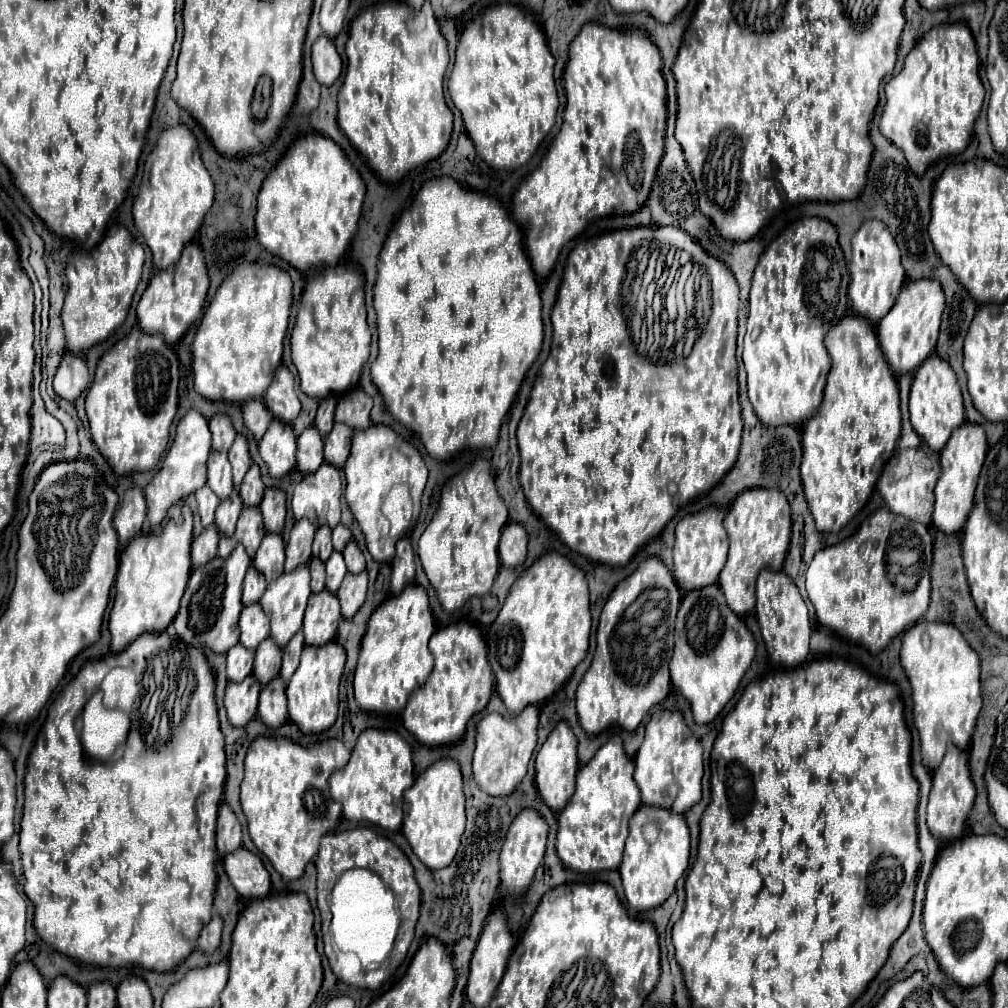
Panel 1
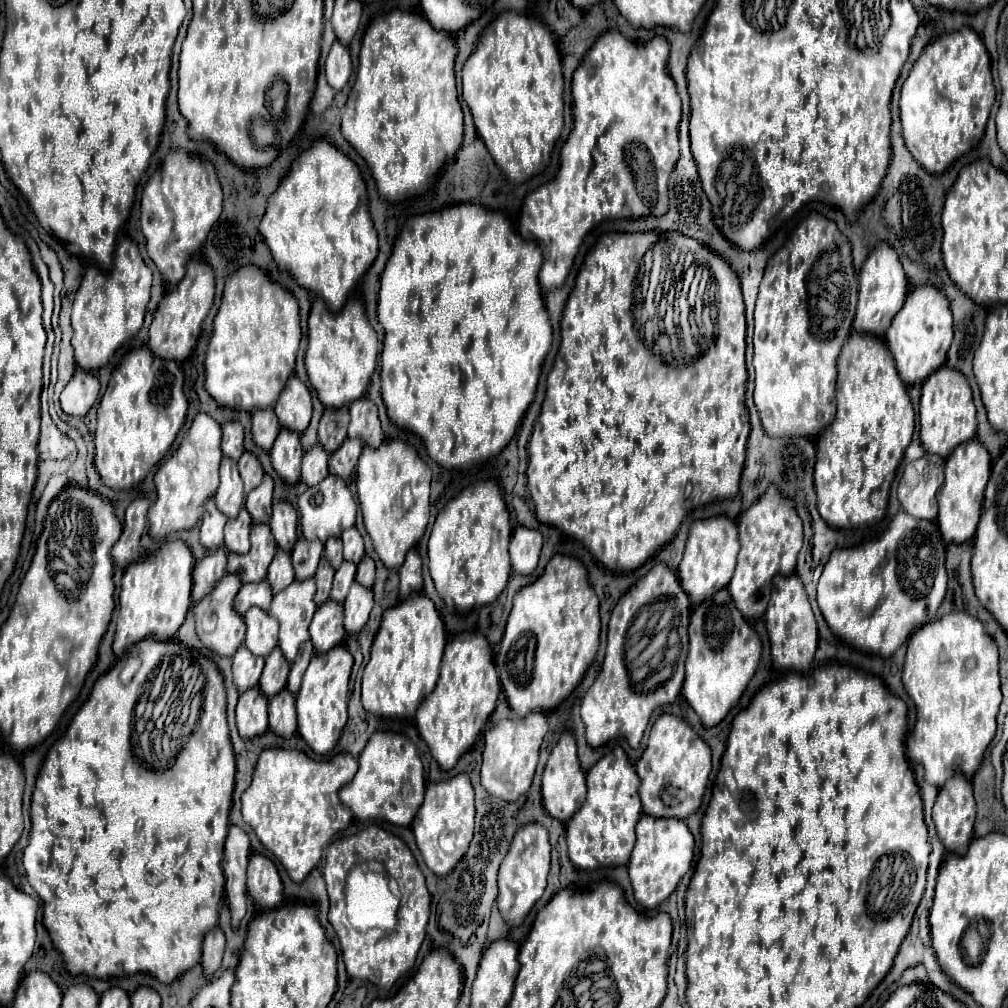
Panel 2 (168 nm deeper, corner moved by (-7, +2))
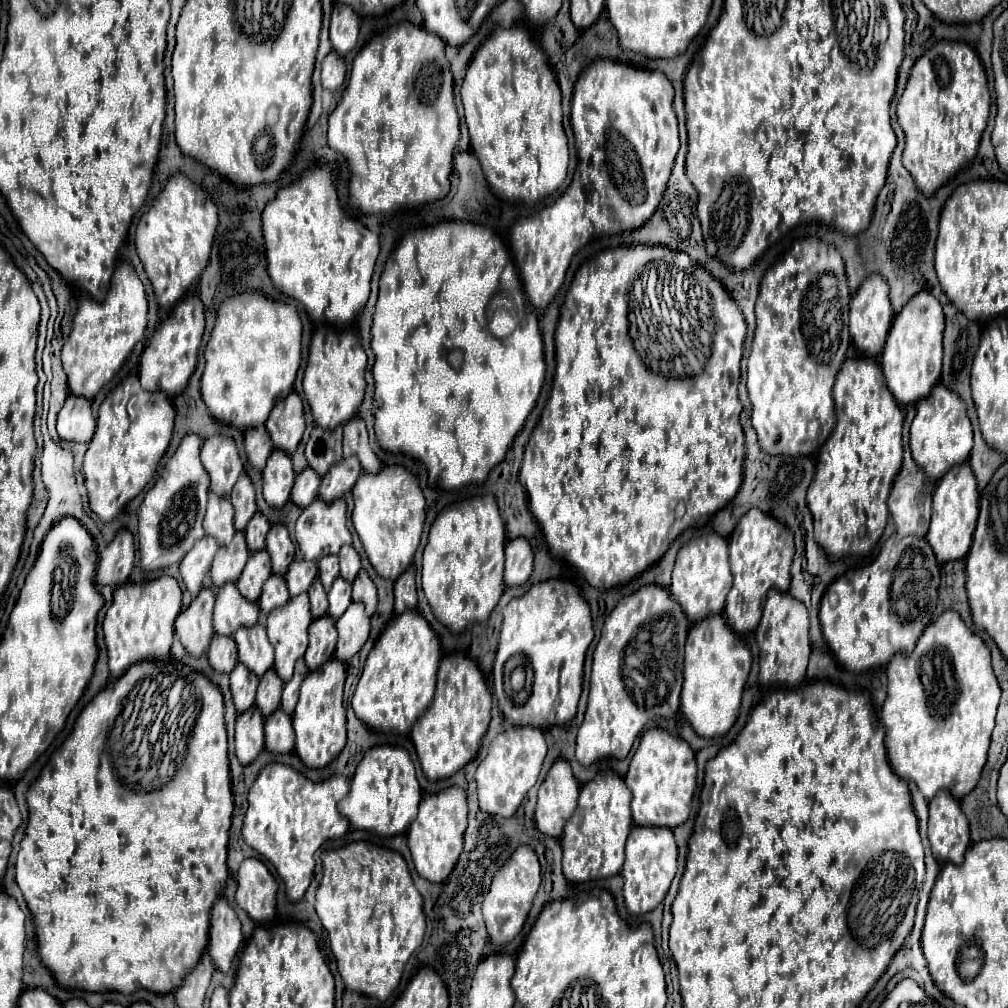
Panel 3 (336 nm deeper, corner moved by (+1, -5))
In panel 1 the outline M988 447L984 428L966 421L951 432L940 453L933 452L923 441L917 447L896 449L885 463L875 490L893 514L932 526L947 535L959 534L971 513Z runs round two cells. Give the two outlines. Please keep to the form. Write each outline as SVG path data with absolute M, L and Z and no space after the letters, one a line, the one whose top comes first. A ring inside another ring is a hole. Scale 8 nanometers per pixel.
M969 421L951 432L951 437L940 450L941 474L934 488L933 530L947 535L959 534L973 507L975 489L988 452L984 428Z
M920 442L917 447L896 449L893 456L885 463L876 489L893 514L906 516L912 521L925 526L932 526L934 512L934 488L941 474L940 453L933 452L929 445Z

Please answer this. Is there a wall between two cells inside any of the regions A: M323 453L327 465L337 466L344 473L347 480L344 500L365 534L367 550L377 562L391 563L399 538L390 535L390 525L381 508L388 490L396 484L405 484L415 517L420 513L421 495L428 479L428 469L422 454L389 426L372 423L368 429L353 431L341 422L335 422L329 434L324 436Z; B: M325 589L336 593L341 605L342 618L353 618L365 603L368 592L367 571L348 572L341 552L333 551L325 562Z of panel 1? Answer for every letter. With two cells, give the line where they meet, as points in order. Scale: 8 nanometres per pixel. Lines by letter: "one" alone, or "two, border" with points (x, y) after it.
A: two, border (354, 431), (351, 436), (349, 453), (341, 470)
B: two, border (347, 570), (342, 581), (336, 592)

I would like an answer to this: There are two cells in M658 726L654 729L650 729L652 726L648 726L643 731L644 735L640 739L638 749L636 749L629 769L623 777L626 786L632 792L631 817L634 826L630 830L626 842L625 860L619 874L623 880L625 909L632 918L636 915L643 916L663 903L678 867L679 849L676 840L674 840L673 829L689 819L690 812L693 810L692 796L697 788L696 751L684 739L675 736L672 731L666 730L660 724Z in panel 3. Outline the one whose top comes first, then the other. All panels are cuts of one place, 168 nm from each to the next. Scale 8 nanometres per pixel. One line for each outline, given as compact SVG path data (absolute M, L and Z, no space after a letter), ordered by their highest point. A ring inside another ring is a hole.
M660 724L658 726L654 729L650 729L652 726L648 726L643 731L644 735L640 739L638 749L636 749L623 779L629 791L632 792L631 817L633 824L635 826L667 827L669 830L673 830L689 819L690 812L693 810L692 796L697 788L696 751L684 739L675 736L672 731L666 730Z
M634 825L630 830L625 860L619 871L623 880L625 909L630 917L643 916L663 903L678 867L679 849L674 839L673 830L667 827Z

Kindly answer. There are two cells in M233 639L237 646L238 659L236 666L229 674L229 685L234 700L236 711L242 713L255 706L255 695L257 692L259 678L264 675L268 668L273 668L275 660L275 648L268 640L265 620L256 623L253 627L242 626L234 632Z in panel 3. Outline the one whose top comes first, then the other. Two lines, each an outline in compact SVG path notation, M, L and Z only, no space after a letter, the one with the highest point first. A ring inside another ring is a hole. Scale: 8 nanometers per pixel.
M264 619L253 627L238 628L233 639L237 646L238 659L249 671L260 678L268 668L273 668L275 648L268 640Z
M240 660L229 674L229 685L236 711L242 713L255 706L255 695L259 684L259 677L249 671Z

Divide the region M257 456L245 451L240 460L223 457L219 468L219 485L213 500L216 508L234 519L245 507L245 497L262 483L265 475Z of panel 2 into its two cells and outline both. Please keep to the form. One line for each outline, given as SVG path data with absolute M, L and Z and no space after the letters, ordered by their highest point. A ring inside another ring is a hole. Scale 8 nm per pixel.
M248 451L242 454L240 460L237 461L237 466L243 481L243 491L245 496L247 496L262 483L265 473L257 456Z
M223 457L219 468L219 485L213 497L216 508L229 519L234 519L245 507L245 497L237 461Z

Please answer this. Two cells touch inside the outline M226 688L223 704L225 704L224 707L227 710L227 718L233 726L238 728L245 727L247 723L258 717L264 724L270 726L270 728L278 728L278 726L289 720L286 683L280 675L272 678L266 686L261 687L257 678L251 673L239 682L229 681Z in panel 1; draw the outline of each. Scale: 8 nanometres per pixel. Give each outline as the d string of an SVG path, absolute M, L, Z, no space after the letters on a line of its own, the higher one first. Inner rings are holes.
M253 674L239 682L227 684L223 704L233 726L242 728L256 717L261 684Z
M280 675L261 687L256 717L270 728L278 728L289 720L286 683Z

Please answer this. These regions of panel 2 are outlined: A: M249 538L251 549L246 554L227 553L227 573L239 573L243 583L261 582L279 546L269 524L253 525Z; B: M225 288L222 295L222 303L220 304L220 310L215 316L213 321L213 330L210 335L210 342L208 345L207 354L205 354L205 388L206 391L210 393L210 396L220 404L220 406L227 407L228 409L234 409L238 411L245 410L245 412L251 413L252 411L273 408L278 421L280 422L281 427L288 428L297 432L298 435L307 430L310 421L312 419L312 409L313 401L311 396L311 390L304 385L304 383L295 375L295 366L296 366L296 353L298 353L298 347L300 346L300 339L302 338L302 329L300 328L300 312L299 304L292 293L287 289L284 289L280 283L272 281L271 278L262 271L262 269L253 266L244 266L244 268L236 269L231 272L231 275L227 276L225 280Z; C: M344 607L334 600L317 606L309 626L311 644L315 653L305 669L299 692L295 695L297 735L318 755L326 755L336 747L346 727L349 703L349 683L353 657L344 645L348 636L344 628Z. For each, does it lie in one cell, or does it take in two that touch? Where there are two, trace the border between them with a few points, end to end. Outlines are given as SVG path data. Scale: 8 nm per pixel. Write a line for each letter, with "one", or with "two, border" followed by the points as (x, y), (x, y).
A: one
B: two, border (294, 375), (281, 389), (273, 407)
C: two, border (343, 644), (336, 644), (325, 652), (315, 653)

